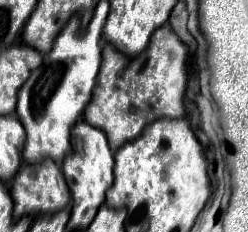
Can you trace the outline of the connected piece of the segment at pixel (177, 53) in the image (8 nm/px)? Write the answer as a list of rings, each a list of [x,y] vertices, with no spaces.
[[[169,24],[161,26],[161,30],[153,34],[153,42],[149,42],[149,50],[145,50],[141,58],[125,58],[125,54],[117,52],[113,46],[103,44],[101,70],[93,90],[93,98],[83,116],[91,126],[101,128],[107,134],[113,152],[123,144],[135,140],[157,118],[185,116],[185,58],[187,48]]]

